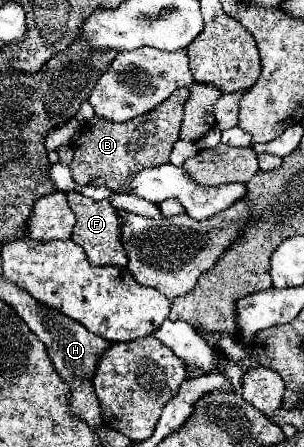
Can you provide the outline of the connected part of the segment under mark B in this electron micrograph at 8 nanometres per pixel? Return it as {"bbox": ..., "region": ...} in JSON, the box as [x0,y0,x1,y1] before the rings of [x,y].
{"bbox":[70,88,188,192],"region":[[[180,88],[168,100],[164,100],[160,108],[148,112],[146,116],[138,116],[130,122],[116,124],[98,116],[88,120],[82,126],[78,140],[72,144],[74,158],[70,170],[74,174],[74,182],[80,186],[106,186],[110,190],[114,188],[114,192],[122,192],[122,188],[126,188],[130,178],[138,172],[168,164],[172,146],[180,136],[186,100],[188,88]]]}

